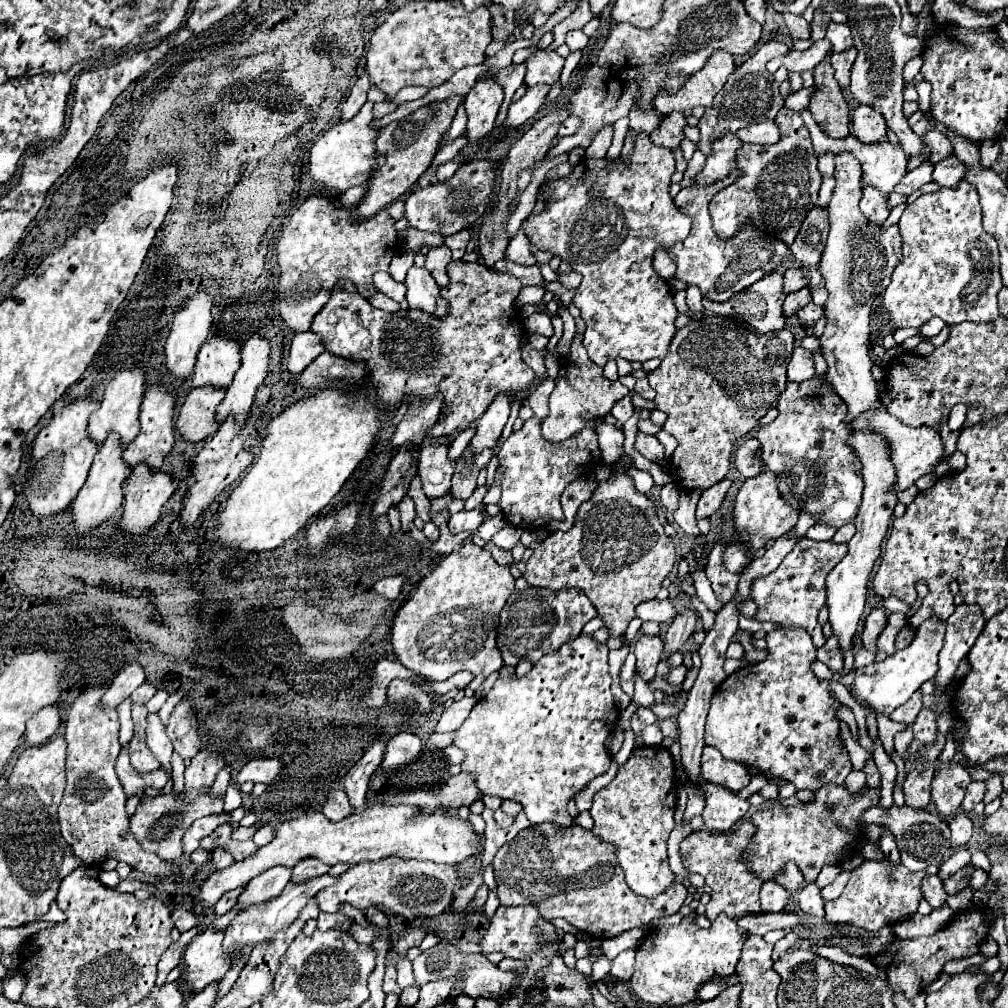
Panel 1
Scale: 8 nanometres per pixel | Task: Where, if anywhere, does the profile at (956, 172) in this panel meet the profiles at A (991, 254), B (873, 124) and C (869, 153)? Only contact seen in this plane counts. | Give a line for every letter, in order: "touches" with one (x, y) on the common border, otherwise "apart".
A: touches (951, 187)
B: apart
C: apart

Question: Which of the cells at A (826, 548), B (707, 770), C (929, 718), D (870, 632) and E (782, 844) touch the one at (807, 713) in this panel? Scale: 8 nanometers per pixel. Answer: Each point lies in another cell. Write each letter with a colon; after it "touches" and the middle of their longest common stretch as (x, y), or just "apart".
A: touches (805, 630)
B: touches (725, 757)
C: apart
D: apart
E: touches (828, 784)

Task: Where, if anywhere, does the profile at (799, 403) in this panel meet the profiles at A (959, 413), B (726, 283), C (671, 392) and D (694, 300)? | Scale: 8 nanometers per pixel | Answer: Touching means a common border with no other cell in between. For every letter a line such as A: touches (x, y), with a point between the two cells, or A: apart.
A: apart
B: apart
C: touches (781, 393)
D: apart

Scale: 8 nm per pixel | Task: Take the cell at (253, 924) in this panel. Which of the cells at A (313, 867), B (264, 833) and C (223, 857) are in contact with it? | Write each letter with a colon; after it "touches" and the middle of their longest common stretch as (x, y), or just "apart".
A: touches (309, 877)
B: apart
C: apart

